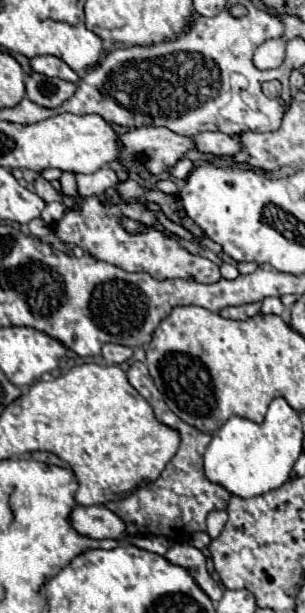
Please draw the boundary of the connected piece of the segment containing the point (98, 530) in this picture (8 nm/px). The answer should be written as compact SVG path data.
M77 506L71 512L71 524L79 534L87 538L111 538L119 542L127 538L127 528L123 526L123 520L107 506Z

